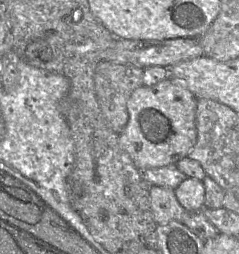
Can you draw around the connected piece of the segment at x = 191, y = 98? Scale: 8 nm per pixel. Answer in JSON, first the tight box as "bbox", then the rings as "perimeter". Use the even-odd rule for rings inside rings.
{"bbox":[119,78,197,169],"perimeter":[[[167,78],[153,86],[141,86],[127,102],[129,120],[119,134],[119,143],[140,169],[175,165],[188,157],[197,141],[197,98],[181,82]]]}

